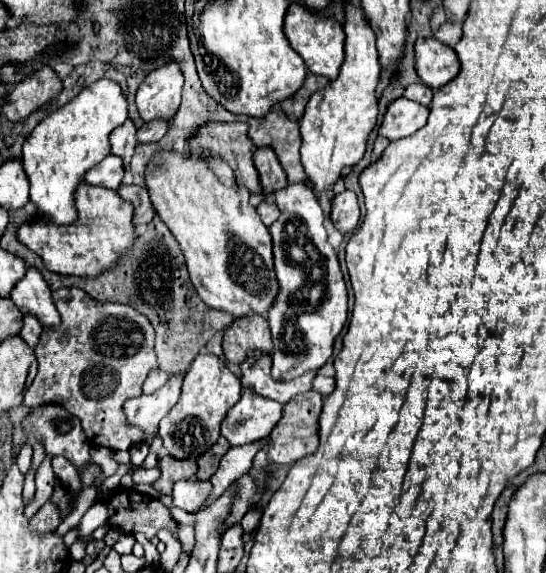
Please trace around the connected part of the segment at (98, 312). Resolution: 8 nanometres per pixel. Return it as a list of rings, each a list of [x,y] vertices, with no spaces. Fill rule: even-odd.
[[[62,287],[52,297],[62,323],[54,331],[44,331],[34,349],[38,373],[24,393],[24,405],[58,403],[80,419],[92,445],[130,449],[144,439],[144,433],[126,423],[122,405],[126,399],[142,395],[142,383],[148,373],[158,369],[154,327],[132,305],[102,303],[78,287]]]

